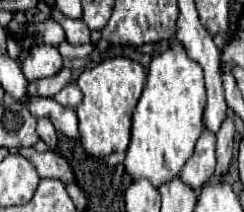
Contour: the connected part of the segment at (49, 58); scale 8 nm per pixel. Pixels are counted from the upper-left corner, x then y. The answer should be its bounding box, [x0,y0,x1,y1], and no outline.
[22,44,62,82]

